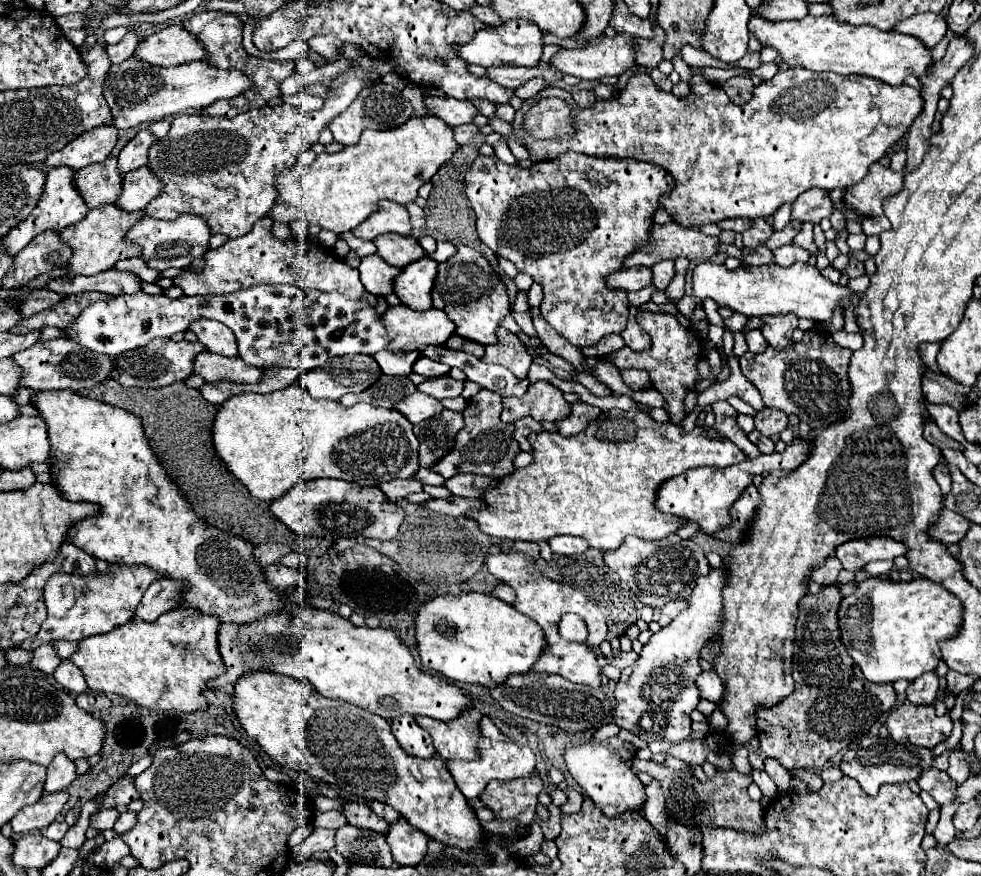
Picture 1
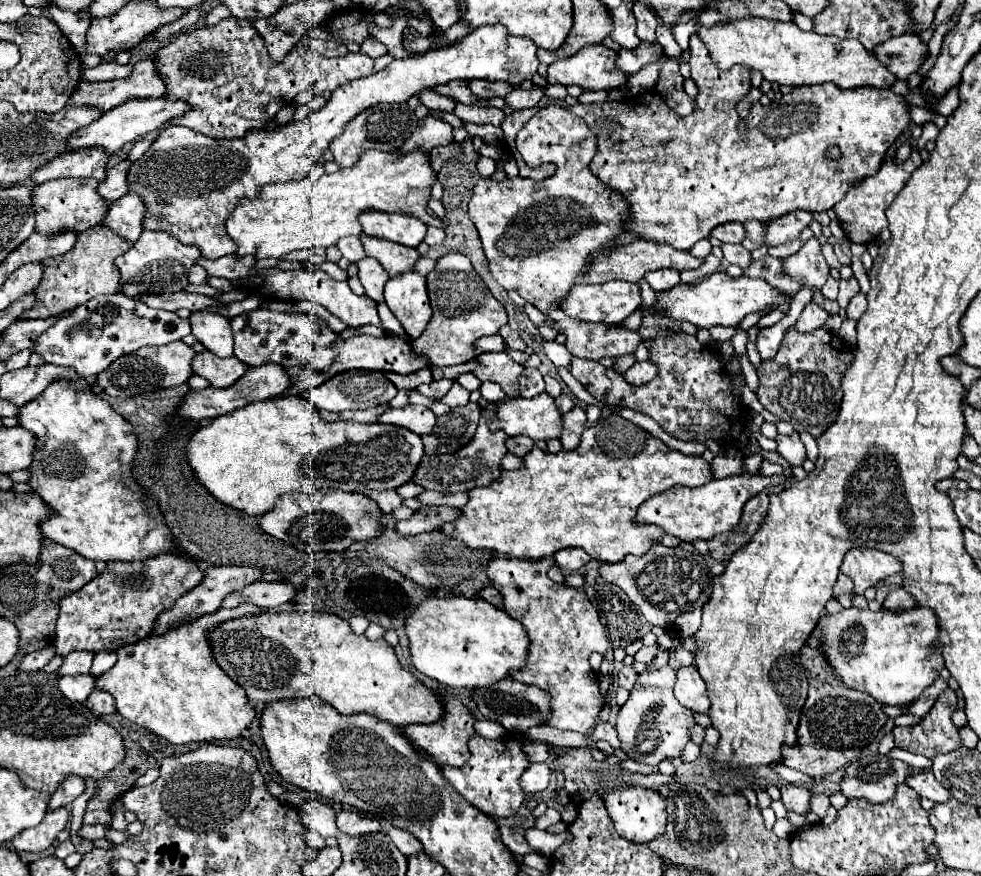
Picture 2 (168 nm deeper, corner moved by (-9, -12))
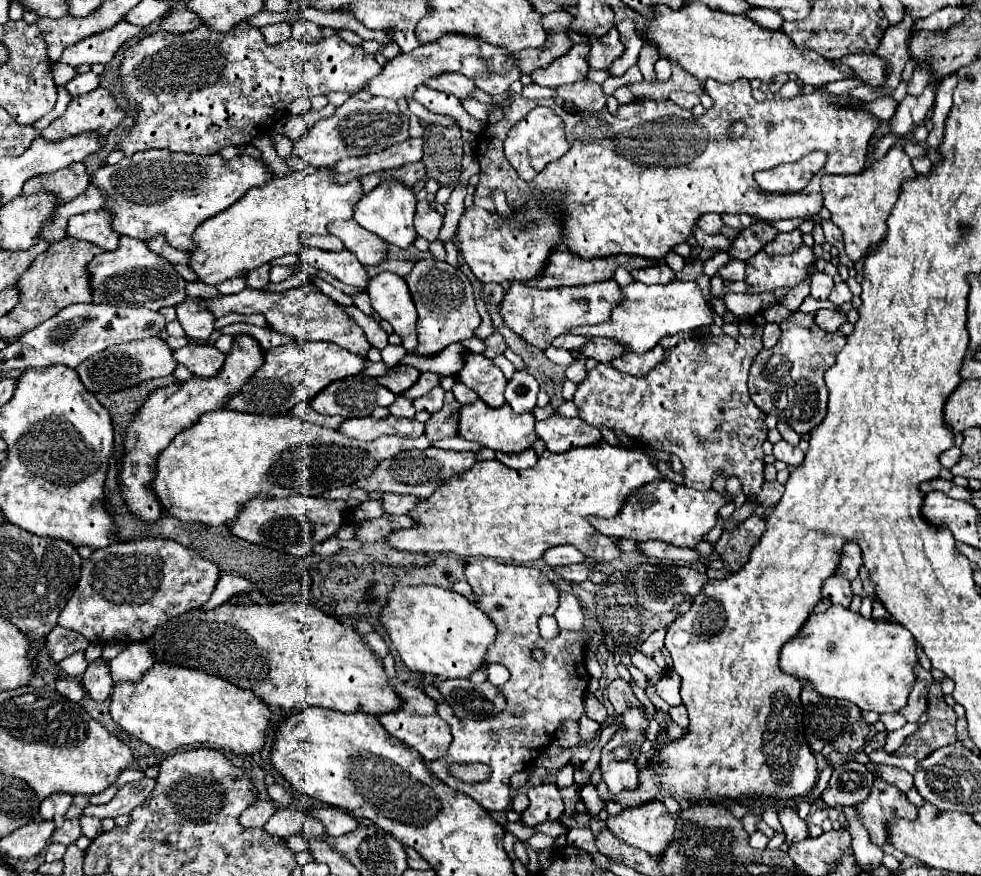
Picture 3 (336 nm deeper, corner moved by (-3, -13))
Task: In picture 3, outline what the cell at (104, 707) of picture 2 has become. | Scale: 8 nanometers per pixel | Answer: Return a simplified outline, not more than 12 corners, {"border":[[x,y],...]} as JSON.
{"border":[[106,661],[88,665],[82,683],[92,701],[110,699],[114,681]]}

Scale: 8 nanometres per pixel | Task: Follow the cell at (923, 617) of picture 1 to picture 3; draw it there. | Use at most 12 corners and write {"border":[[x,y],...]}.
{"border":[[840,605],[812,613],[780,667],[824,697],[898,713],[916,641]]}

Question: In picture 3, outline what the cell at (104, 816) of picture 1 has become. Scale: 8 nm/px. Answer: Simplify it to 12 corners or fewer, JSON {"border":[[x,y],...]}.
{"border":[[66,819],[52,835],[54,843],[72,845],[82,837],[80,821]]}

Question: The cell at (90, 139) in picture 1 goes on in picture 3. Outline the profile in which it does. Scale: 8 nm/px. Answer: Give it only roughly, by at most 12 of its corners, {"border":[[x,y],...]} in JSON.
{"border":[[82,163],[28,179],[22,193],[50,191],[60,203],[84,193],[90,175]]}

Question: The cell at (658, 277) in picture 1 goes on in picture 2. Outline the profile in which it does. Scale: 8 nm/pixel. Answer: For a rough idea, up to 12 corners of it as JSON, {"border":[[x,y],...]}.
{"border":[[652,270],[644,278],[656,292],[680,282],[676,270]]}

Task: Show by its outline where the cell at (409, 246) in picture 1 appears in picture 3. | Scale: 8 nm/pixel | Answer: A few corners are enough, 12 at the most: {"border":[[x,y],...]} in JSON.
{"border":[[336,221],[330,229],[366,267],[388,255],[388,243],[356,225]]}

